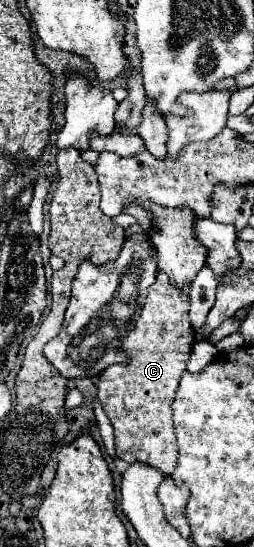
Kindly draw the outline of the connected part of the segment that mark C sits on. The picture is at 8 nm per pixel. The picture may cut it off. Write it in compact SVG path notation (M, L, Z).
M157 270L157 280L149 288L147 300L143 304L143 310L137 318L135 330L123 340L123 350L127 350L131 362L127 366L109 366L99 376L99 402L103 404L105 414L109 416L113 428L115 428L115 452L117 458L135 464L143 462L147 466L159 468L165 476L171 476L177 466L177 448L175 448L175 432L173 432L173 420L171 420L171 400L175 398L175 388L179 386L181 374L187 370L187 360L191 354L195 330L189 322L189 284L185 288L177 290L169 284L169 278L165 272Z

